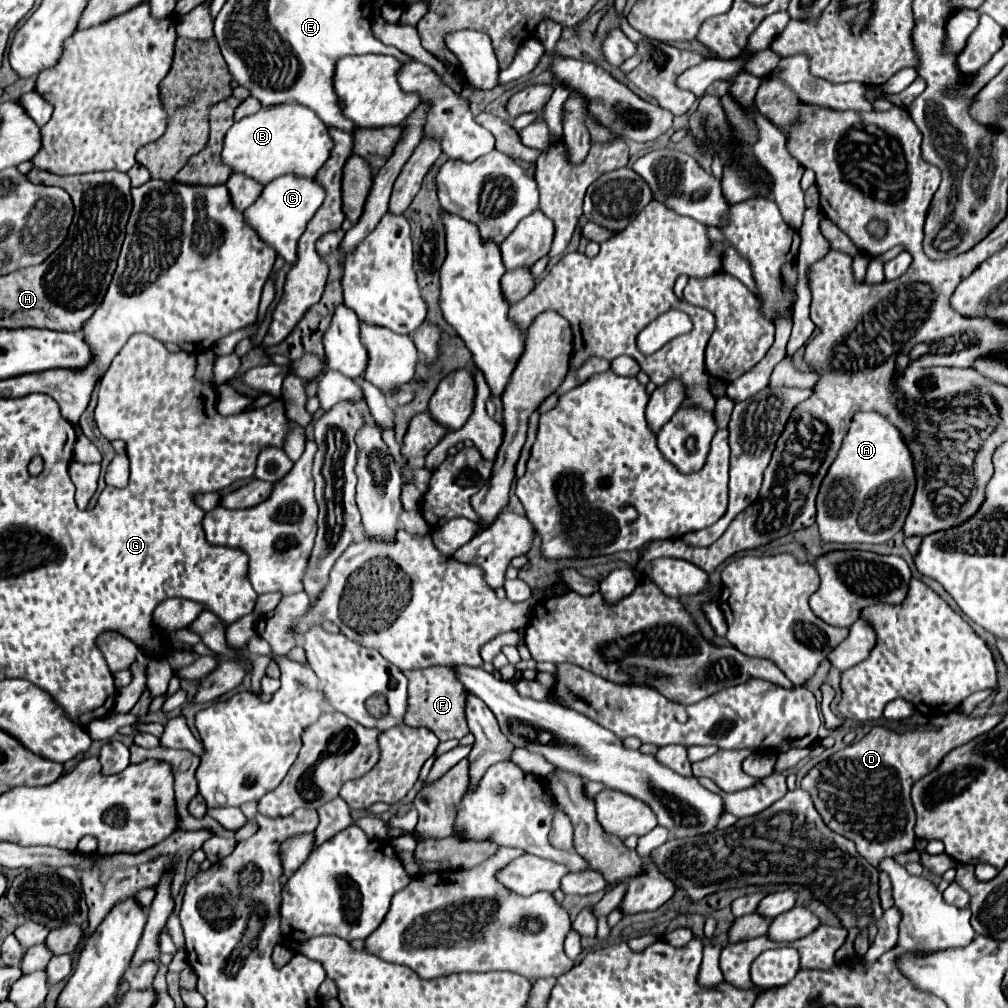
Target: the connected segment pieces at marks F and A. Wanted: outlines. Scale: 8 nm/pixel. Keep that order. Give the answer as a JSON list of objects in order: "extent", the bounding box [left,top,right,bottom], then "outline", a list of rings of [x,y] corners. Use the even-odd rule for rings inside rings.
[{"extent":[405,666,469,740],"outline":[[[430,666],[423,670],[407,670],[409,680],[409,702],[405,724],[413,728],[429,728],[439,740],[461,740],[469,734],[465,716],[465,703],[468,691],[457,680],[455,672],[447,666]]]},{"extent":[817,412,915,544],"outline":[[[877,412],[857,414],[817,494],[817,526],[821,538],[837,544],[889,542],[903,528],[915,488],[913,456],[899,428]]]}]

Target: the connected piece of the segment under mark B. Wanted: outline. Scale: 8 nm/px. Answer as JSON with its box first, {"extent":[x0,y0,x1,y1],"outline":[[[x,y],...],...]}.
{"extent":[221,102,333,184],"outline":[[[291,102],[261,108],[257,114],[235,122],[225,136],[221,158],[233,172],[243,172],[261,184],[269,184],[283,174],[315,176],[323,168],[331,150],[333,138],[323,120],[313,110]]]}

